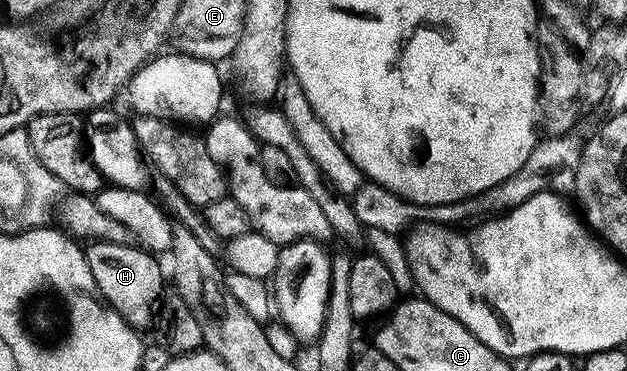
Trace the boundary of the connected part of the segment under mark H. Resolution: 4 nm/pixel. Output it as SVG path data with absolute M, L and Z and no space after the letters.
M101 242L91 243L87 247L86 253L90 272L94 272L94 280L98 284L104 301L118 311L137 331L144 332L147 326L149 329L155 323L158 307L166 293L166 287L164 287L166 270L165 267L164 270L160 267L161 259L157 255L136 246L119 246L118 244L102 244Z

